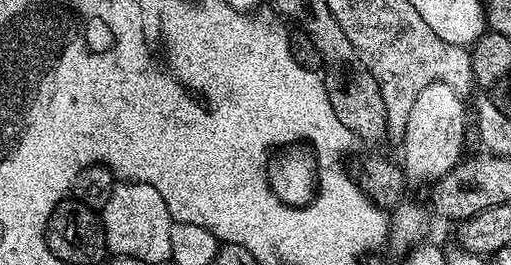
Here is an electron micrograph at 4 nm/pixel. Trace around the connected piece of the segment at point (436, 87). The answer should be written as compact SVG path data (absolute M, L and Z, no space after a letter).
M435 82L422 92L410 108L402 145L404 145L404 162L402 169L409 179L428 178L429 183L440 179L440 175L450 171L462 161L464 150L464 106L461 95L454 92L444 82Z

